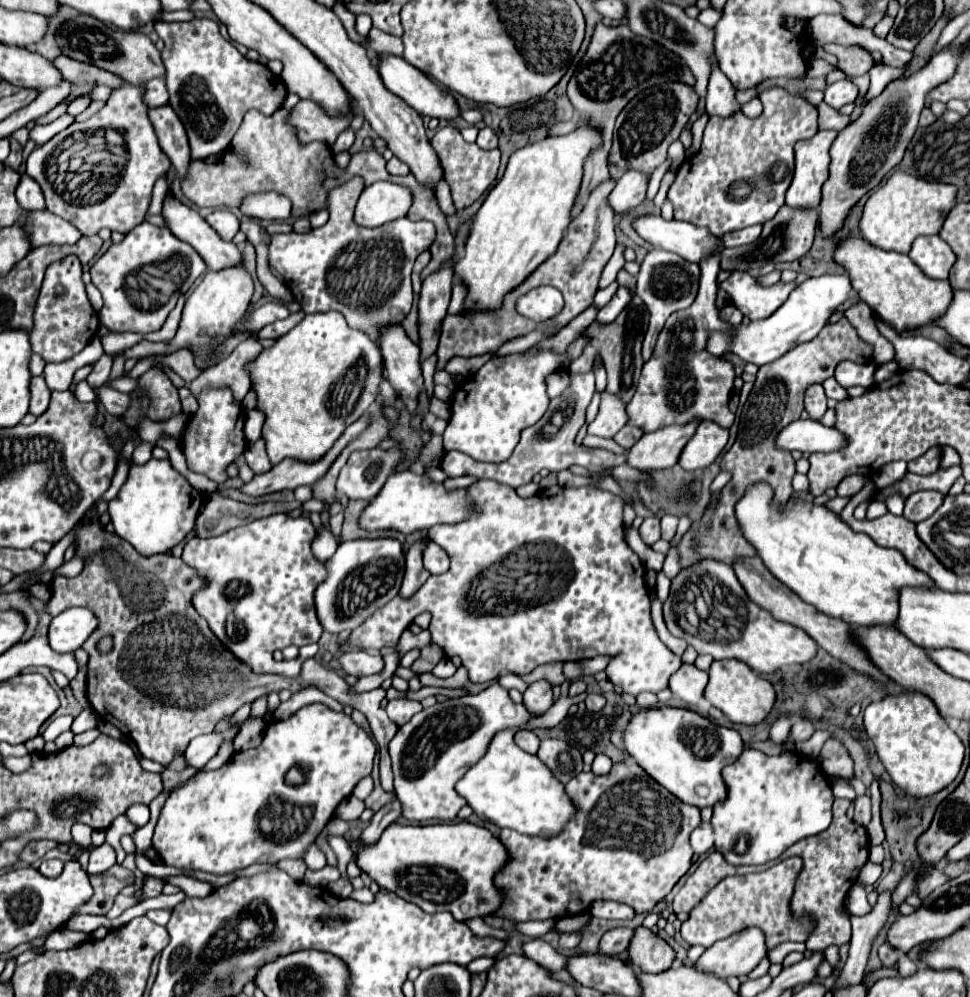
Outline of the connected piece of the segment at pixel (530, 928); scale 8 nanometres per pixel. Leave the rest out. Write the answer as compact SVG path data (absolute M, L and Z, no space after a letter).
M543 920L543 922L521 922L521 924L517 924L517 928L523 932L523 934L527 934L527 936L531 936L531 938L539 938L539 936L543 936L545 932L549 932L549 928L555 924L555 920Z

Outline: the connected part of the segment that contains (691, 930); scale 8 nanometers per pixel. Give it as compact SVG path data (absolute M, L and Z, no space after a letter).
M799 856L787 858L761 874L747 876L729 876L721 880L709 896L705 896L697 908L691 910L689 918L681 924L681 936L689 944L701 944L709 948L713 942L735 934L745 928L759 928L767 934L767 952L771 952L781 942L805 942L809 936L809 928L801 922L793 922L789 912L791 886L795 884L799 872L803 868L803 860Z

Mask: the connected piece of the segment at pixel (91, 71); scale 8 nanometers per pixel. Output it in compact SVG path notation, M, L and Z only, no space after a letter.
M59 56L55 62L53 62L57 68L61 68L61 74L65 80L73 82L75 88L83 86L83 84L105 84L109 86L111 90L117 90L123 80L107 70L101 70L93 64L87 64L87 62L79 62L79 60L73 60L69 56Z

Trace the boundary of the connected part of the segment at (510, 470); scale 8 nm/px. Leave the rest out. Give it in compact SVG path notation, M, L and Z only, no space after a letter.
M593 372L589 374L571 374L571 386L569 390L565 390L565 394L561 394L561 398L553 398L549 410L545 412L545 416L525 428L521 432L521 440L515 446L511 458L507 458L501 464L485 464L485 462L477 462L473 458L469 458L467 454L461 454L457 450L445 452L443 460L441 460L441 468L449 478L457 478L457 476L475 476L475 478L491 478L499 484L511 486L511 488L519 488L521 484L529 484L533 480L535 474L539 474L539 470L547 468L547 470L565 470L571 464L579 464L591 472L601 472L607 466L619 466L625 462L625 456L617 456L609 450L603 448L583 448L583 446L575 446L573 440L579 432L579 428L585 422L585 410L591 402L591 396L595 392L595 376Z

